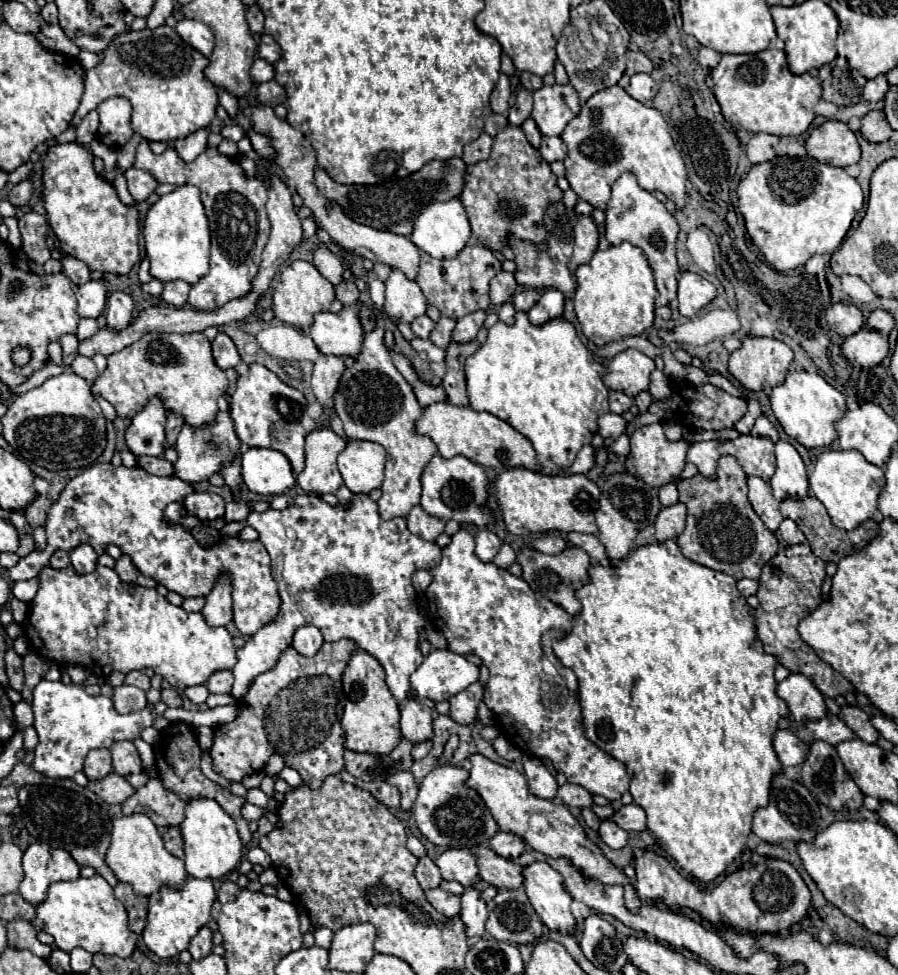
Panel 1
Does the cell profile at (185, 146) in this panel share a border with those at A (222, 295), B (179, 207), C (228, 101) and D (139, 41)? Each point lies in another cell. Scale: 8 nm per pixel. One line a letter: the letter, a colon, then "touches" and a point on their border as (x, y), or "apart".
A: touches (185, 159)
B: apart
C: apart
D: touches (192, 132)

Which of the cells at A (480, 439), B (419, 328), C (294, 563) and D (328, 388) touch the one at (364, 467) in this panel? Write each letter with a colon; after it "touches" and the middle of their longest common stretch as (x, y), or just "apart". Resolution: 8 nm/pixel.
A: apart
B: apart
C: touches (361, 492)
D: apart

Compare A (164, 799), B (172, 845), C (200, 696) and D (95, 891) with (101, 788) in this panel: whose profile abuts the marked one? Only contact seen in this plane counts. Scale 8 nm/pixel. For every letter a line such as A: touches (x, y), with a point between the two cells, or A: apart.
A: touches (128, 797)
B: apart
C: apart
D: apart

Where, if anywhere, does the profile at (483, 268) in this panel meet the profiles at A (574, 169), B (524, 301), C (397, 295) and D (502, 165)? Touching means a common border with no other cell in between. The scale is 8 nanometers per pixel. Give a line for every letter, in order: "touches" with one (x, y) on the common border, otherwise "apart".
A: apart
B: apart
C: touches (422, 291)
D: touches (484, 245)

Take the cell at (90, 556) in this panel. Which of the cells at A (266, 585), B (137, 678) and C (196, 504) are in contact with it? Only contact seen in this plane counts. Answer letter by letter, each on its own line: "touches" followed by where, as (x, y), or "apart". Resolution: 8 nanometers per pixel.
A: touches (86, 543)
B: apart
C: apart

